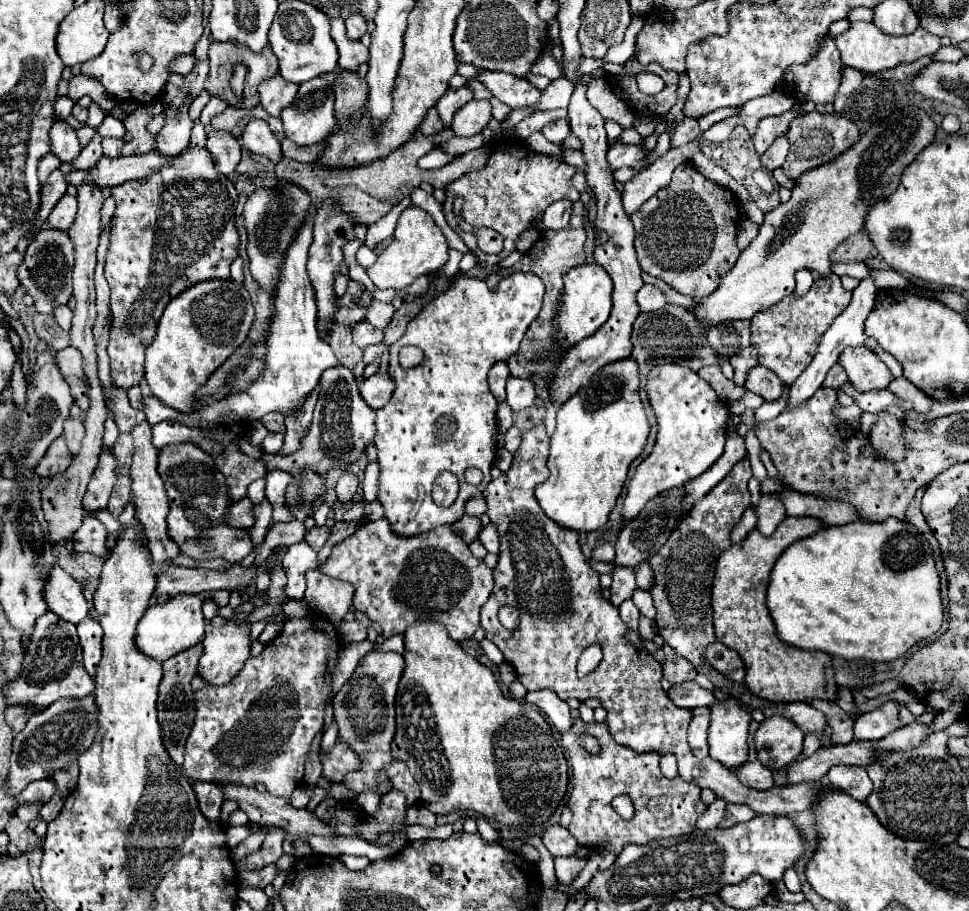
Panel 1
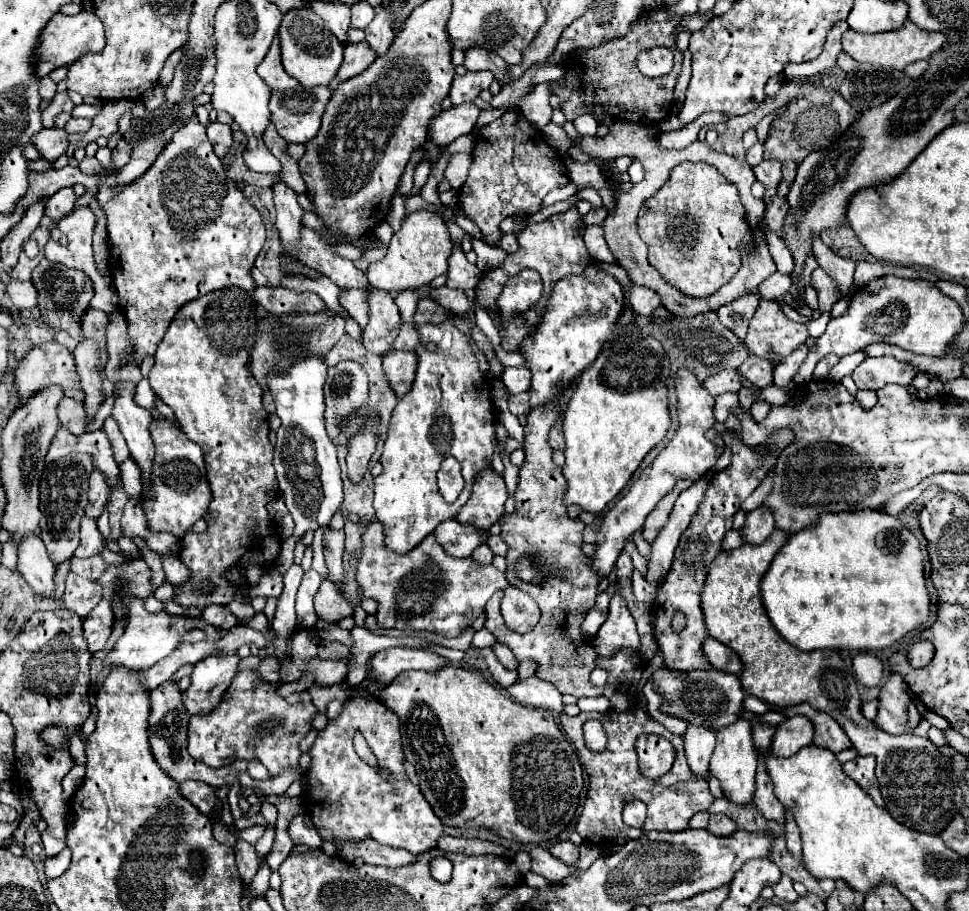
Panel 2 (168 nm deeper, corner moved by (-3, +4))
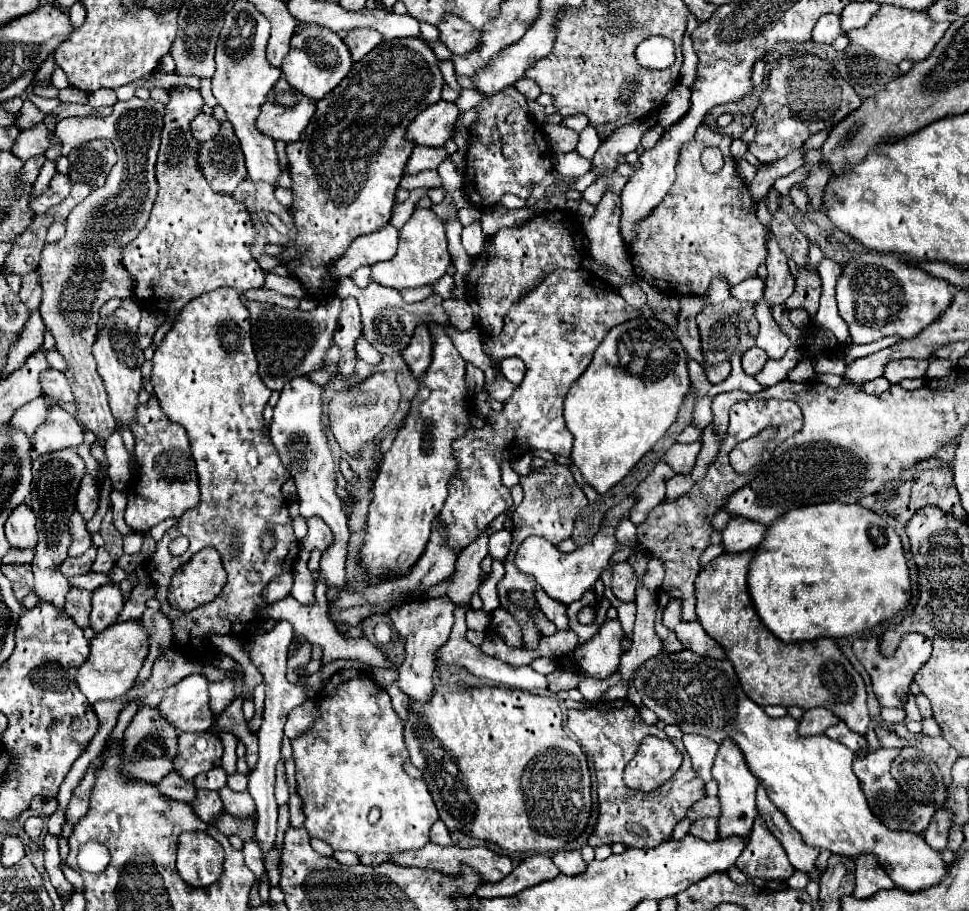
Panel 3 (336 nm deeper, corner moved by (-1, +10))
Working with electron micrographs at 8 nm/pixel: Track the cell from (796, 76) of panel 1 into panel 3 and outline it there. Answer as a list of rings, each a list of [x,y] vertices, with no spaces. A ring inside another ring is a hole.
[[[823,15],[813,29],[813,41],[817,41],[817,43],[833,43],[833,39],[837,35],[841,35],[837,15]]]

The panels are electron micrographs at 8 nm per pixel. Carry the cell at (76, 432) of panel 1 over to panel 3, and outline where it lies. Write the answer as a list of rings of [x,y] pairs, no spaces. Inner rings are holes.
[[[49,367],[49,371],[45,371],[45,375],[41,375],[41,387],[49,397],[73,403],[71,387],[69,387],[69,383],[61,371],[55,371]]]

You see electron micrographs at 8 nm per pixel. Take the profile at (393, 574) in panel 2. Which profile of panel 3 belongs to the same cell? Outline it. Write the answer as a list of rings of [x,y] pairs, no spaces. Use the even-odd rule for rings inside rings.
[[[437,597],[437,599],[425,599],[417,603],[407,603],[403,607],[397,607],[389,613],[395,629],[401,637],[405,637],[407,657],[403,665],[399,667],[399,689],[411,699],[411,701],[429,701],[435,691],[435,671],[437,671],[437,651],[445,645],[449,639],[451,627],[453,627],[453,609],[455,603],[449,597]]]

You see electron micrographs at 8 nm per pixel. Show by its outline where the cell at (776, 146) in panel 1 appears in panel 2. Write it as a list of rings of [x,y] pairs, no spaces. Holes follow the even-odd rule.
[[[763,159],[759,165],[753,167],[753,173],[757,177],[757,181],[761,181],[767,191],[765,191],[765,197],[771,197],[775,195],[775,189],[781,181],[781,161],[779,159]]]

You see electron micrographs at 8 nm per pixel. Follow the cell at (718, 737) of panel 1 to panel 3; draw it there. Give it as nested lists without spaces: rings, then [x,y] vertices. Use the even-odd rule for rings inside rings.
[[[725,739],[725,743],[719,745],[717,751],[717,759],[713,765],[713,779],[719,785],[719,803],[721,803],[721,815],[719,815],[719,837],[727,839],[727,837],[747,837],[753,821],[757,817],[757,809],[755,809],[755,791],[757,791],[757,779],[753,777],[753,773],[749,771],[741,749],[735,743],[729,743],[729,739]]]

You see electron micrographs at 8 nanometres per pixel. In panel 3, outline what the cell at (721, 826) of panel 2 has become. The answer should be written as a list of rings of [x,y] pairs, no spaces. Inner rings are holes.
[[[699,819],[691,825],[689,833],[703,841],[715,841],[717,839],[717,819]]]

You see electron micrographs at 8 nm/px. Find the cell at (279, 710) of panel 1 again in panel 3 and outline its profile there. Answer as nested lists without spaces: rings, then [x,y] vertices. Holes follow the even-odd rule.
[[[209,731],[181,733],[177,739],[177,751],[175,773],[191,781],[195,775],[213,767],[213,761],[223,755],[223,745],[219,737]]]

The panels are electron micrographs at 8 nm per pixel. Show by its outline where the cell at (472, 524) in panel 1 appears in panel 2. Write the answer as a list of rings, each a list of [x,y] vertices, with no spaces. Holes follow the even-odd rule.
[[[455,519],[443,521],[437,529],[435,535],[443,549],[453,555],[453,557],[469,557],[475,547],[481,545],[481,541],[489,535],[487,529],[479,529],[475,525],[459,523]]]

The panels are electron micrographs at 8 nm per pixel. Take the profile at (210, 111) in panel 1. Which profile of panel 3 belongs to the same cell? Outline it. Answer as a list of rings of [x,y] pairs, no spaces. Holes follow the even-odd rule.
[[[202,79],[201,80],[201,86],[200,86],[200,92],[203,97],[204,103],[210,107],[217,106],[217,100],[213,96],[212,93],[212,87],[211,87],[211,79]]]

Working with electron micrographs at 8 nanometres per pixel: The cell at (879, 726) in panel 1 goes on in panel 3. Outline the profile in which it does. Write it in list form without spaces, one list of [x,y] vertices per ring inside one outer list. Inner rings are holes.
[[[921,633],[915,635],[905,635],[897,647],[897,651],[891,657],[885,657],[881,653],[879,647],[879,637],[859,637],[853,641],[853,651],[857,655],[857,659],[861,661],[861,665],[865,667],[865,671],[871,677],[873,683],[873,693],[877,697],[877,701],[881,703],[881,707],[905,707],[907,703],[907,691],[909,691],[909,683],[913,681],[913,675],[919,671],[919,667],[923,663],[927,663],[929,655],[931,655],[931,639],[927,639]]]

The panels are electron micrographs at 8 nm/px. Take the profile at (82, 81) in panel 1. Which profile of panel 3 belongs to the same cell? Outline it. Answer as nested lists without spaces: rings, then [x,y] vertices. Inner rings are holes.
[[[31,101],[23,103],[19,115],[21,115],[21,119],[17,119],[17,123],[15,123],[15,127],[19,127],[19,129],[31,129],[31,127],[35,127],[35,123],[45,119],[45,115]]]

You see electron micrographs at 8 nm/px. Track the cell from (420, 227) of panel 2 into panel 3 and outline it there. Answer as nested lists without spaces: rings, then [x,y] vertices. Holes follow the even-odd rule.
[[[415,209],[411,219],[405,223],[405,227],[399,231],[399,251],[393,259],[385,263],[375,263],[371,267],[371,277],[379,285],[403,291],[403,289],[415,289],[423,285],[433,285],[437,279],[441,279],[447,273],[447,267],[451,263],[451,255],[447,249],[447,237],[445,237],[445,225],[439,215],[435,215],[431,209]]]

